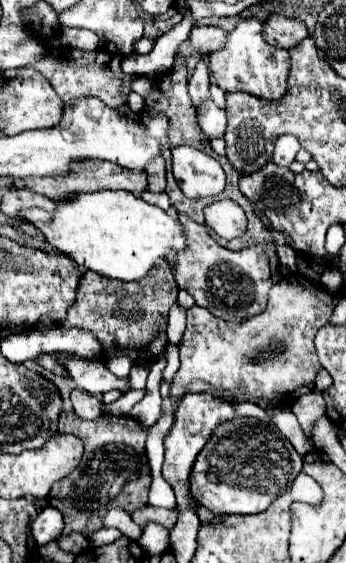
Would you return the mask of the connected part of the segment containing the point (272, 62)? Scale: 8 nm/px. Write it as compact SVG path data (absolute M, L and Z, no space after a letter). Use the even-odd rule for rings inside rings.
M255 18L239 20L237 26L227 34L225 48L209 54L209 66L213 72L215 84L223 92L241 90L269 102L279 100L287 92L287 78L291 68L289 52L281 48L271 48L269 44L265 44L261 30L263 30L261 20L255 20Z

